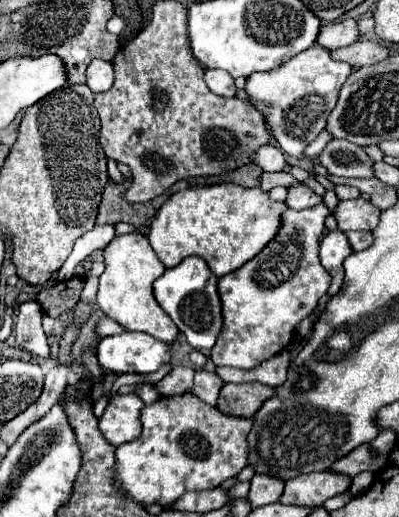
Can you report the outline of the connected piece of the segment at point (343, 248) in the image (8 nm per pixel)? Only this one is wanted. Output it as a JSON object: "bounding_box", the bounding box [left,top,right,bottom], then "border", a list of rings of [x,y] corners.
{"bounding_box":[321,231,353,295],"border":[[[331,231],[321,241],[321,265],[325,271],[333,277],[333,283],[329,287],[329,295],[337,295],[343,285],[343,261],[353,253],[347,235],[341,231]]]}

